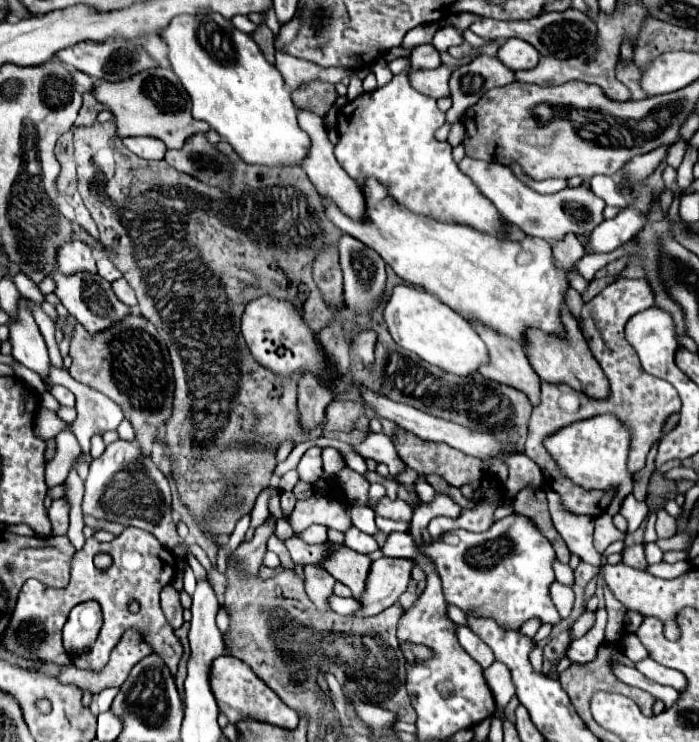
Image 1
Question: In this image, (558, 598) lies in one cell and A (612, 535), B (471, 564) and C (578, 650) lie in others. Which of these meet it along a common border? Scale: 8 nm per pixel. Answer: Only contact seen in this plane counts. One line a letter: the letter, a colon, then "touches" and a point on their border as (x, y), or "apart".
A: apart
B: touches (552, 600)
C: apart

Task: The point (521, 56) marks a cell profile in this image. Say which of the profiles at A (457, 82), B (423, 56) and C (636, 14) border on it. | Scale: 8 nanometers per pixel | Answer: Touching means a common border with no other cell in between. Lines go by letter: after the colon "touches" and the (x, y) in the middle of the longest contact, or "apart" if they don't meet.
A: touches (504, 64)
B: apart
C: touches (529, 69)

